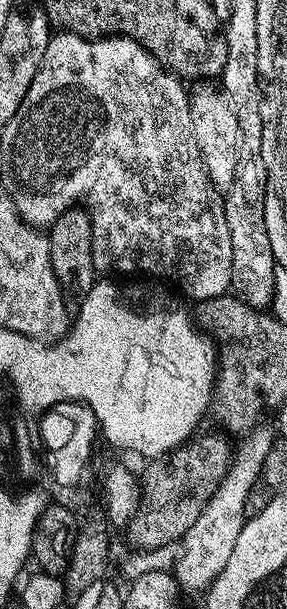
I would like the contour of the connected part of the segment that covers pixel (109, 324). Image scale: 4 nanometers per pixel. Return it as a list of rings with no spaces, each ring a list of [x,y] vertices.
[[[97,280],[93,284],[87,296],[79,299],[80,311],[77,314],[75,311],[70,329],[59,340],[45,344],[28,338],[26,367],[48,374],[48,378],[60,376],[62,402],[88,406],[96,417],[99,433],[102,438],[104,433],[110,445],[120,450],[133,450],[147,460],[159,460],[189,441],[189,427],[194,418],[184,411],[186,395],[192,387],[213,389],[218,373],[218,350],[213,339],[194,321],[193,311],[189,307],[187,310],[171,289],[160,284],[139,286],[132,282],[136,280],[116,281],[120,282]]]

